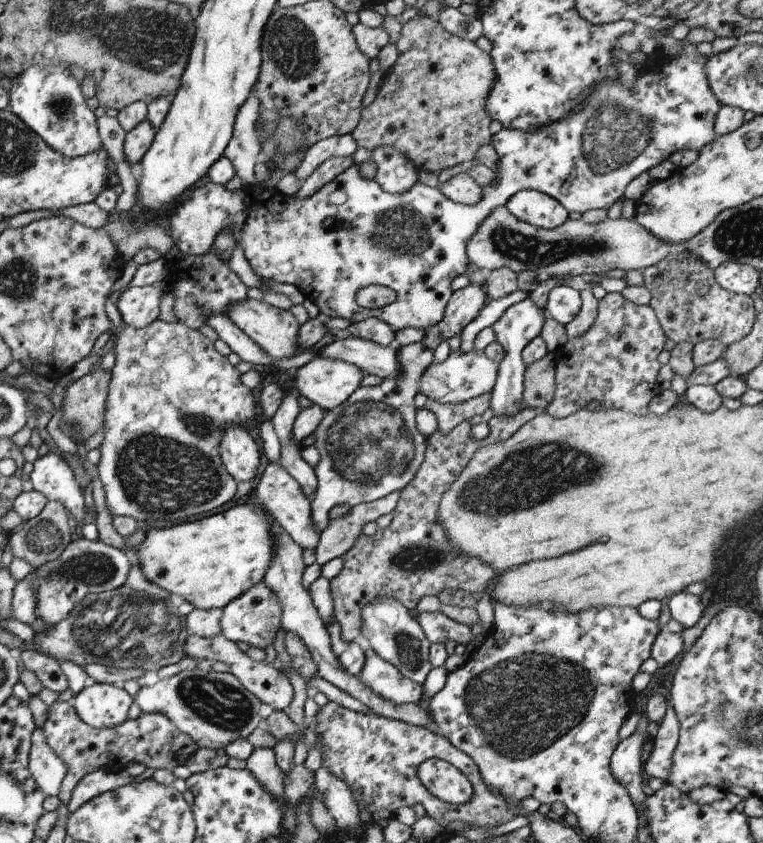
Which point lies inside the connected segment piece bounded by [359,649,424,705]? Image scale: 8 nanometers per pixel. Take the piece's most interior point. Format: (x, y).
(382, 677)

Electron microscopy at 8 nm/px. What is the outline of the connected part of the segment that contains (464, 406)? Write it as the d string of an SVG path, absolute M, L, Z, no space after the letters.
M485 392L476 398L458 404L444 404L429 399L422 408L429 408L437 418L439 431L443 435L450 434L456 425L474 418L476 414L484 414L491 406L491 392Z

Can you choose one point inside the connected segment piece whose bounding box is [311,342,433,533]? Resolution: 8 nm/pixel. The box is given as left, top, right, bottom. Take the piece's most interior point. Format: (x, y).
(370, 446)

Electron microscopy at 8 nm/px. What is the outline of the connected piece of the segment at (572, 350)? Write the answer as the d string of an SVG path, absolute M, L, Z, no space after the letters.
M607 293L599 300L594 324L581 337L568 339L555 350L555 393L545 411L561 419L596 400L602 411L620 409L639 417L650 415L651 400L662 391L657 384L658 355L666 339L650 305L634 304L622 293Z

